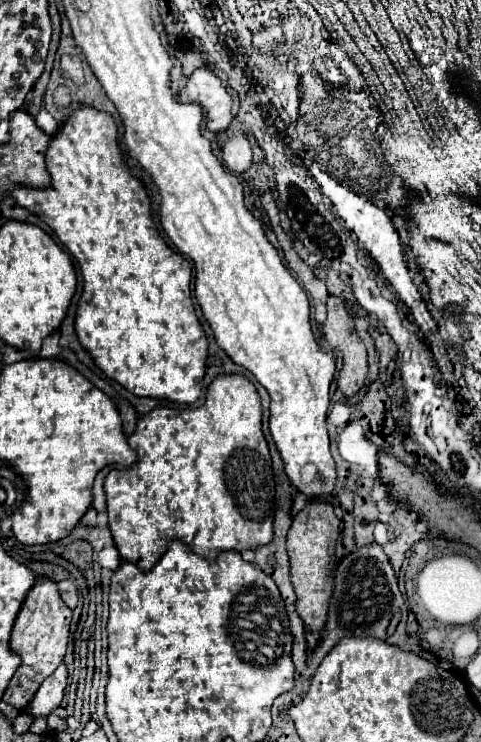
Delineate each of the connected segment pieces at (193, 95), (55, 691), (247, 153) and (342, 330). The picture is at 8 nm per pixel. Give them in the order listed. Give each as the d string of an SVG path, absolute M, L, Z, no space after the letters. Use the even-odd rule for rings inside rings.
M197 69L189 81L187 81L187 99L191 103L197 103L205 111L205 125L213 133L223 133L233 115L231 115L231 105L233 99L225 91L221 79L209 71L209 69Z
M61 663L59 669L53 671L41 683L37 695L33 697L31 705L27 707L27 713L31 713L33 717L47 717L53 709L59 707L65 687L67 687L67 667L65 667L65 663Z
M239 135L239 137L231 137L223 143L221 147L221 153L223 153L223 163L225 167L235 173L235 175L241 175L245 173L249 167L251 167L251 159L253 159L253 153L251 153L251 143L247 141L245 135Z
M339 297L327 299L323 337L327 339L329 347L343 357L343 369L339 371L337 387L345 397L353 397L367 379L367 351L355 331L351 315Z

